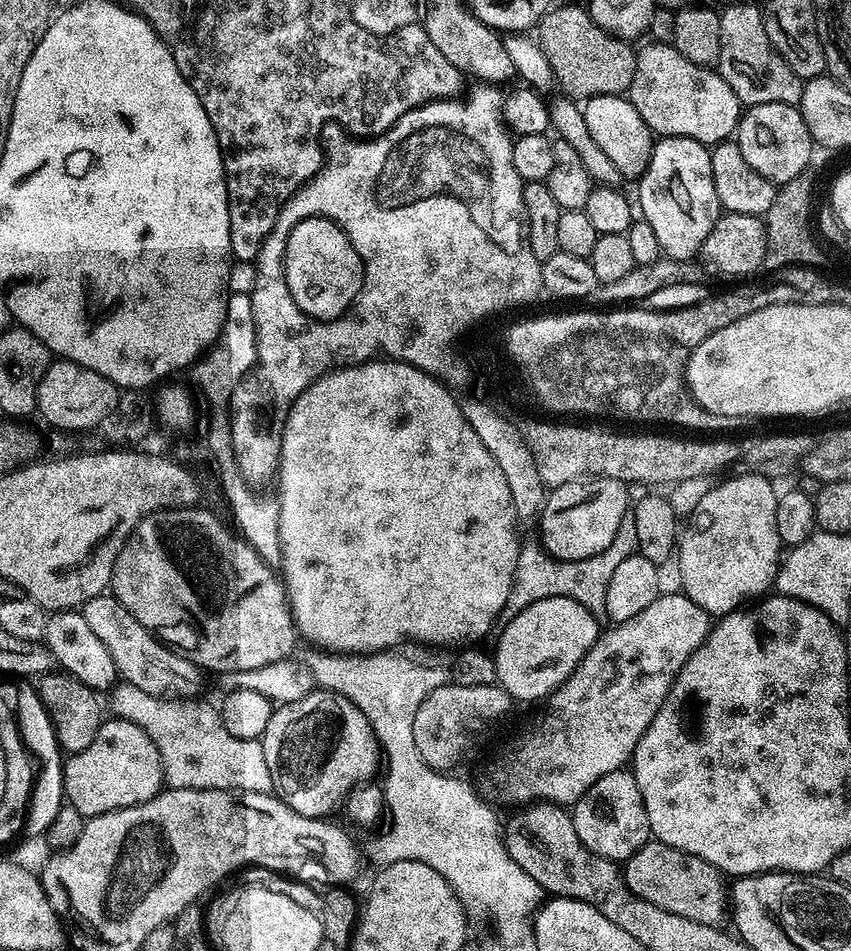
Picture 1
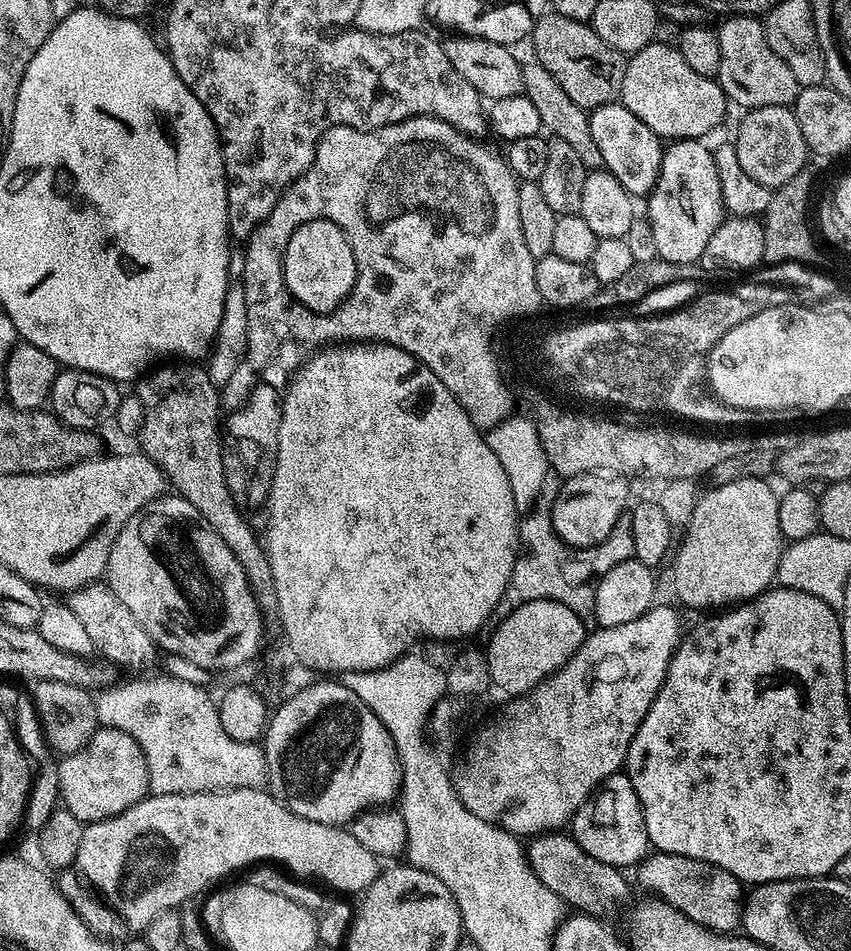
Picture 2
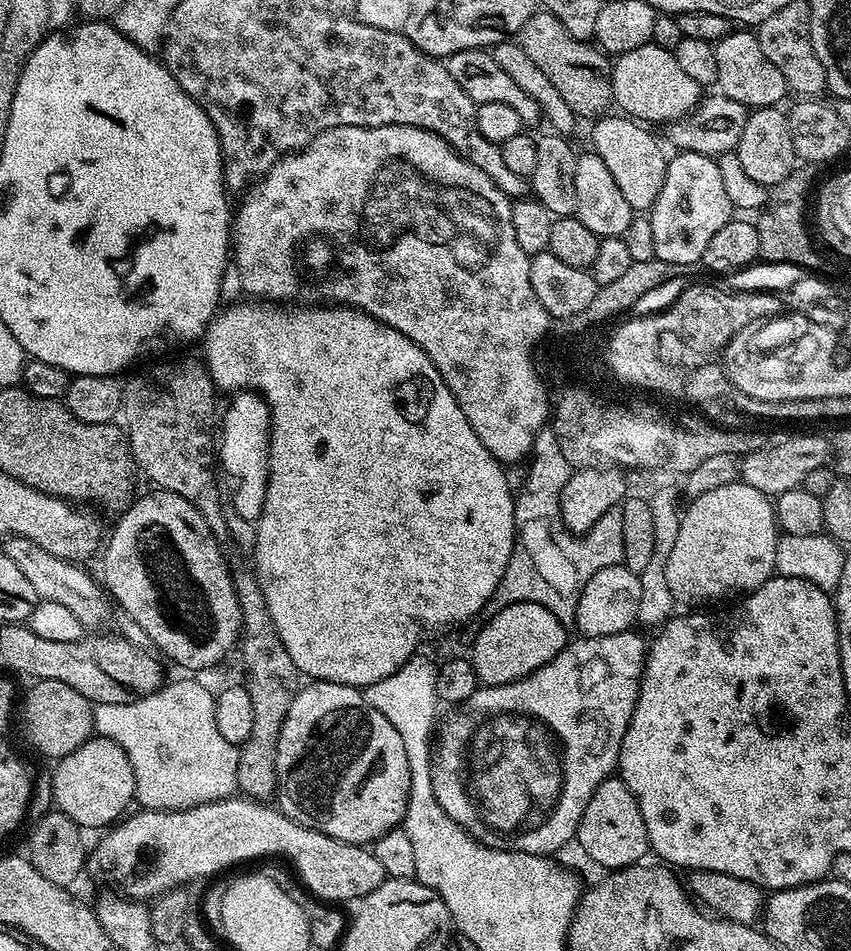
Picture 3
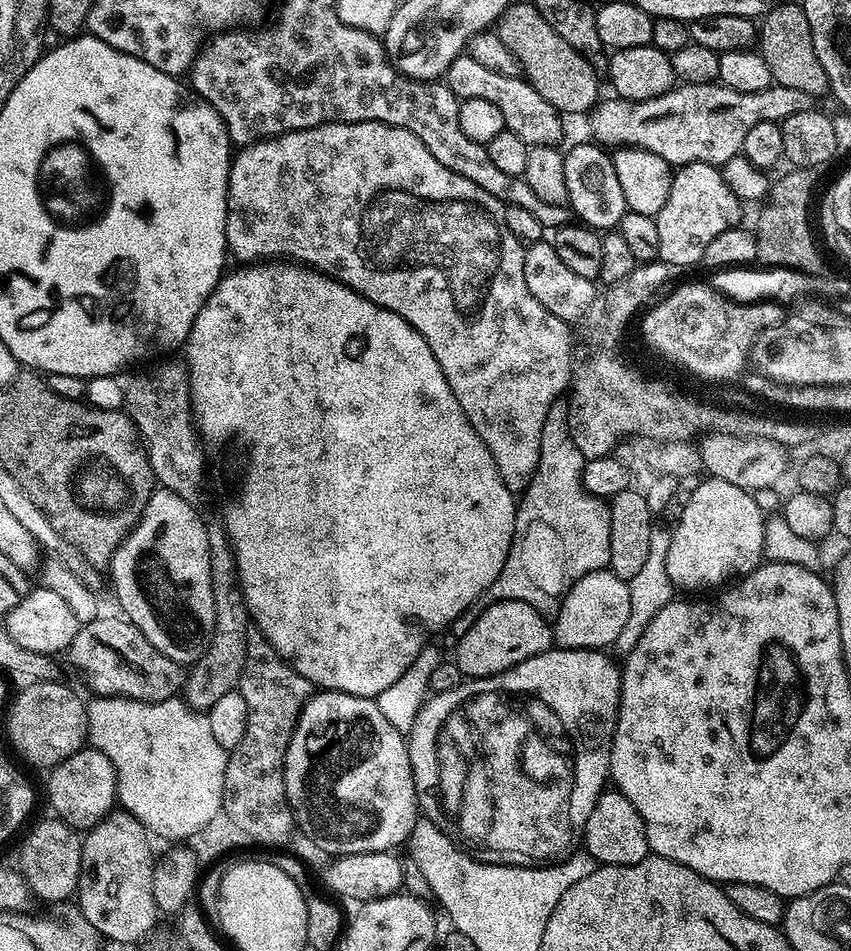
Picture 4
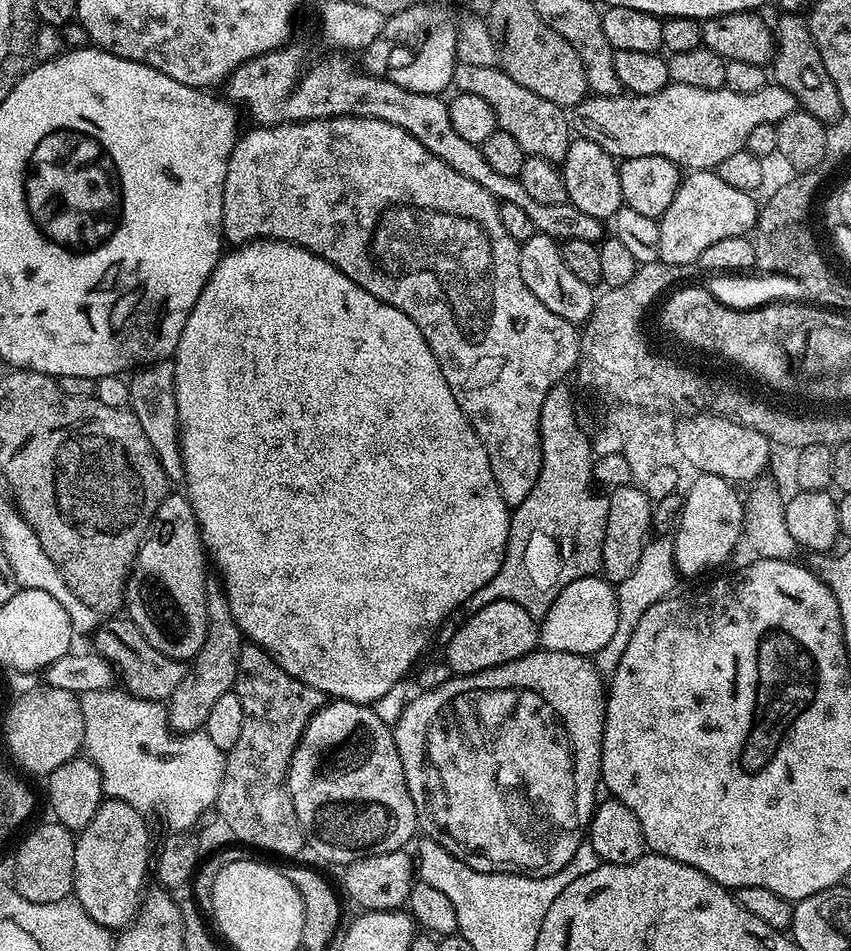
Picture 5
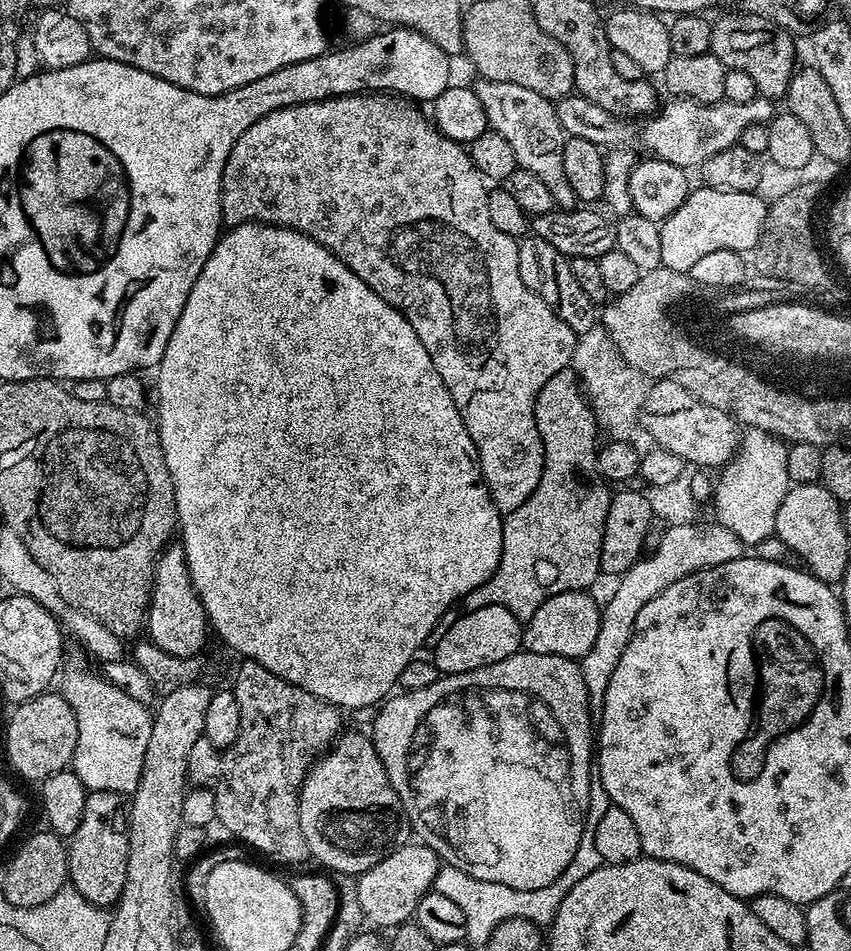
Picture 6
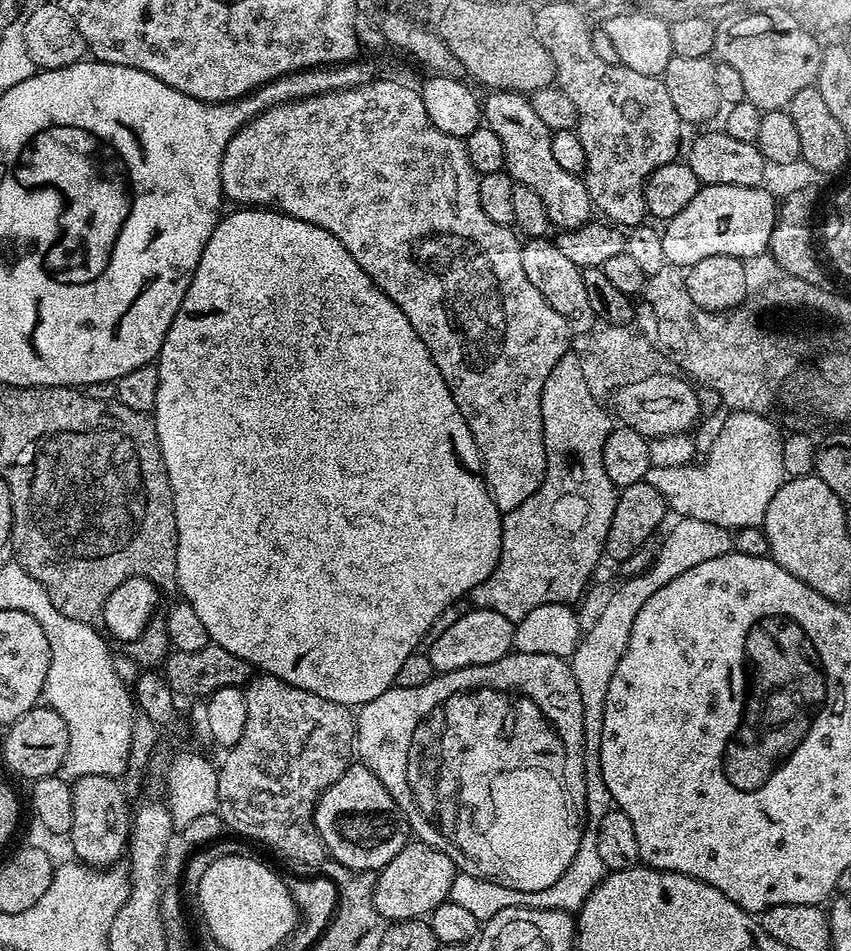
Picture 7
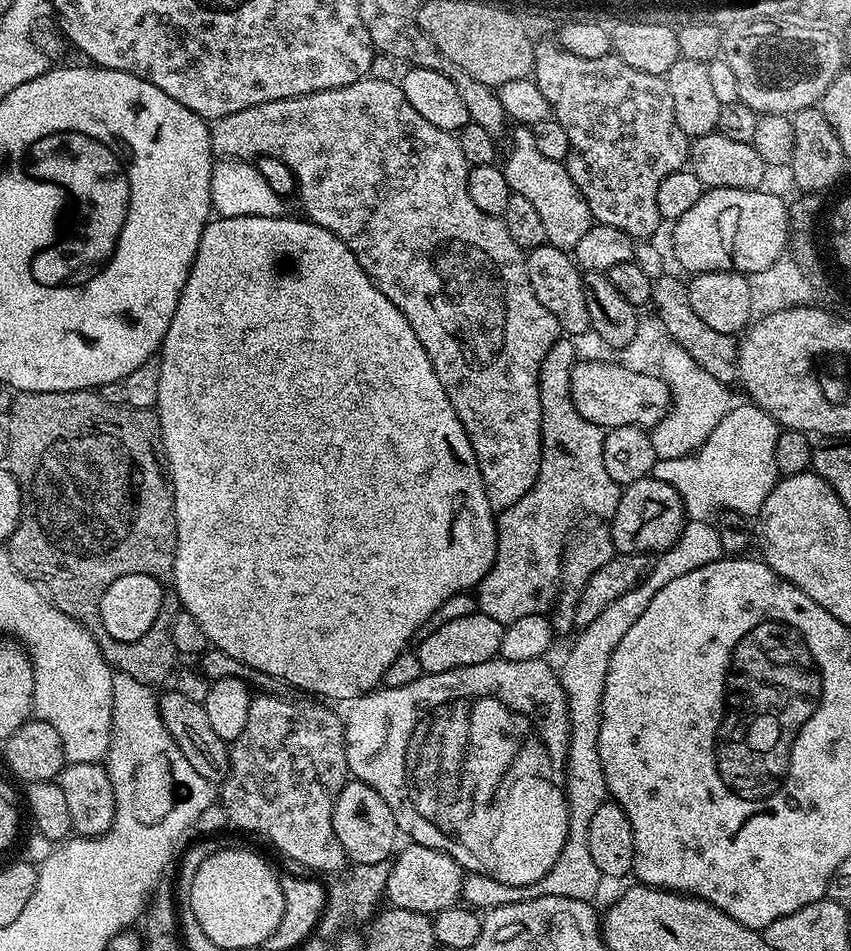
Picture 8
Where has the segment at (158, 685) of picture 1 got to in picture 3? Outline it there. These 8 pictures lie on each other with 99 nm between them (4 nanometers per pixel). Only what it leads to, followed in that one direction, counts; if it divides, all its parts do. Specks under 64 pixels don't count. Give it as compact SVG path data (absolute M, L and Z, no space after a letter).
M13 535L5 539L2 544L2 551L8 555L10 562L26 574L30 586L34 586L34 594L37 601L58 602L61 606L66 606L66 610L74 613L74 618L78 618L81 629L96 630L100 623L108 616L109 597L105 589L99 583L96 584L83 572L81 565L68 560L60 560L56 556L51 556L40 546L25 540L23 536Z

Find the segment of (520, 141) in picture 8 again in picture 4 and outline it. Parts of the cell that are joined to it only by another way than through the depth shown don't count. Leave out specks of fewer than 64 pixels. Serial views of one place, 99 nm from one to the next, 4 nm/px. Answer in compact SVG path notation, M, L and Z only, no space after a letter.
M465 54L454 58L454 62L450 62L446 83L449 90L461 101L470 98L486 98L486 102L494 102L494 106L502 110L504 126L514 134L518 134L522 142L530 146L534 144L556 146L561 143L560 135L564 132L564 124L560 121L563 120L561 113L557 112L554 106L550 106L550 102L546 102L546 98L542 98L542 94L538 94L538 90L534 90L534 86L526 79L520 76L498 74L498 70L481 66L471 54Z

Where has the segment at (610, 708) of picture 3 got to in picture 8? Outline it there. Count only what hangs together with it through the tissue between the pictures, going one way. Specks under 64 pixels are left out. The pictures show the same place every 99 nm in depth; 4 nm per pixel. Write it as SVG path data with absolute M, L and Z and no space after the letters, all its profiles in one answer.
M541 658L530 661L510 661L510 660L487 660L486 662L478 662L474 666L462 666L454 670L446 670L445 672L429 672L418 678L418 682L410 682L410 686L398 686L397 688L379 687L371 692L367 692L364 696L360 696L357 700L351 701L347 705L348 716L343 717L344 721L344 745L346 746L346 762L348 763L348 771L355 779L361 780L366 786L370 786L374 790L378 790L378 794L382 794L382 798L386 802L386 806L390 806L390 810L394 810L394 818L396 819L396 827L401 833L404 832L409 837L411 843L421 844L422 846L430 846L434 850L442 850L446 854L450 854L450 858L457 860L464 869L465 873L471 874L477 872L486 878L494 878L503 884L510 886L528 886L534 882L538 882L542 878L546 878L546 874L550 874L550 870L554 866L554 862L558 862L558 854L562 854L562 846L566 846L566 838L568 837L568 798L566 795L566 765L568 763L568 743L570 742L570 718L568 717L568 695L564 692L564 687L560 681L557 669L551 668L547 664L547 659Z

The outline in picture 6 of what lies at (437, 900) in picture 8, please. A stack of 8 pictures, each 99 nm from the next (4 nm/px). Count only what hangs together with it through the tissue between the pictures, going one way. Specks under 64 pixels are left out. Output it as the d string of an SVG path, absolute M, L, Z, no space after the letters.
M409 842L382 858L382 862L370 866L370 870L361 872L357 892L365 921L369 925L372 923L371 927L376 930L395 930L400 925L409 923L416 915L418 902L422 902L422 898L433 891L436 875L441 867L442 861L434 850L430 850L422 842Z

